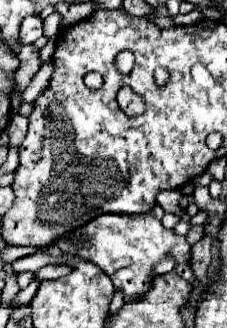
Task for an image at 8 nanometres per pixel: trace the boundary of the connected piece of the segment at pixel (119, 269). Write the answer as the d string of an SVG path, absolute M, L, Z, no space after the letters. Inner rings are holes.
M105 214L89 222L89 226L81 226L81 230L61 238L57 246L61 252L83 256L83 260L97 264L113 280L125 302L137 302L151 290L151 280L155 278L153 270L159 260L171 256L177 266L191 264L191 246L187 238L179 236L175 230L163 228L161 220L153 214Z

